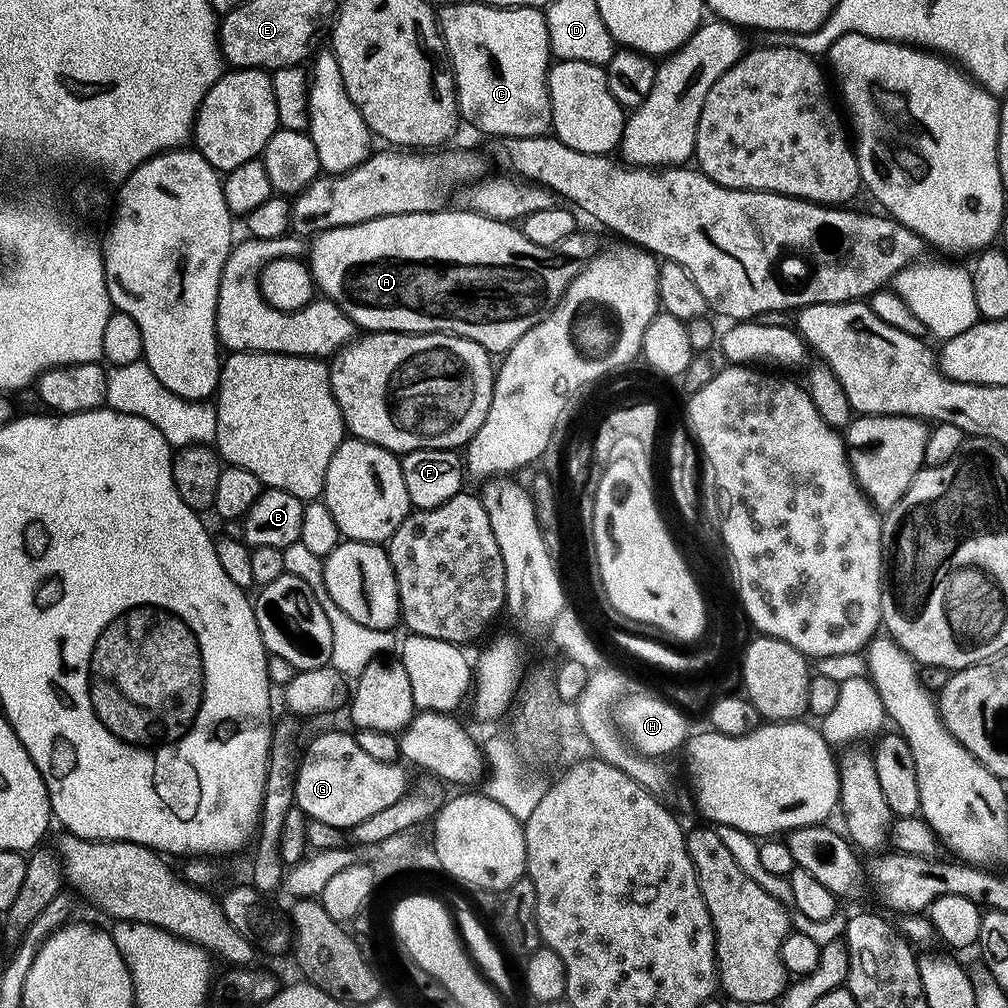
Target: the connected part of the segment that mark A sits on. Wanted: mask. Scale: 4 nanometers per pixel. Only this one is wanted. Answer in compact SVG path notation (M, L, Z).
M471 210L464 212L419 212L418 214L402 214L401 216L387 216L374 218L370 222L362 222L354 226L331 228L325 232L318 232L311 237L310 247L306 252L306 263L312 270L312 278L316 287L327 299L333 300L339 308L351 318L357 329L369 332L446 332L449 336L461 336L473 340L483 346L489 354L503 354L526 334L538 321L544 319L555 308L562 294L570 286L570 282L580 273L580 269L596 255L598 245L592 236L587 236L584 230L577 230L562 242L547 248L538 246L526 238L526 234L511 223L494 218L486 218L482 214Z

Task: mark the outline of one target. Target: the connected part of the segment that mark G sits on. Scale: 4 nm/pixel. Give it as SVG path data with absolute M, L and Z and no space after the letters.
M351 731L324 732L303 749L297 772L295 807L300 808L308 820L351 830L404 796L410 787L410 779L403 767L405 765L400 762L380 762L370 758L358 746Z

